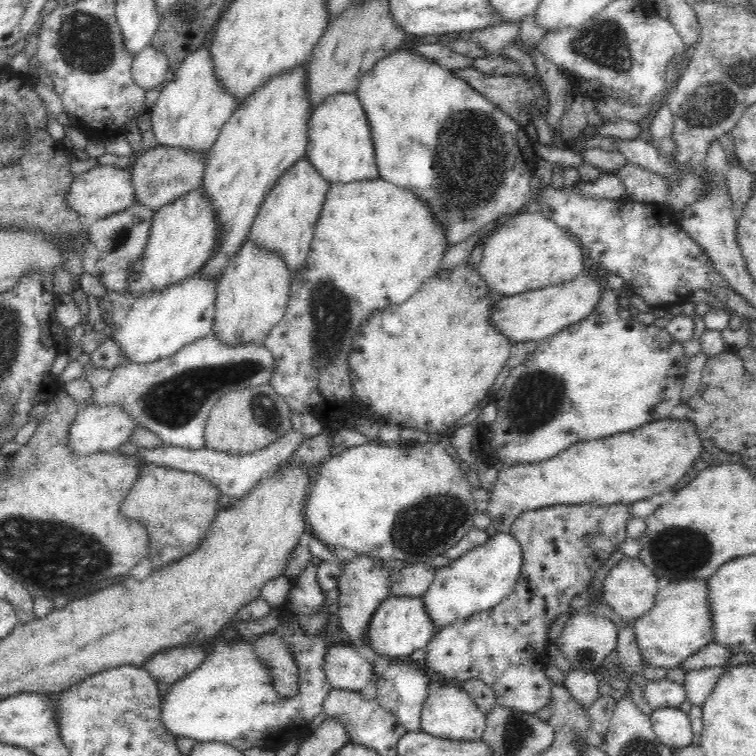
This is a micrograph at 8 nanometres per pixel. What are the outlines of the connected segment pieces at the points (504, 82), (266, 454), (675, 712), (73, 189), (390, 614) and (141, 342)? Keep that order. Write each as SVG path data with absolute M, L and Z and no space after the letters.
M472 67L452 69L452 73L522 126L531 127L531 118L522 110L522 104L535 104L543 113L548 110L546 91L539 79L528 79L524 75L488 76Z
M292 429L284 437L268 445L267 449L263 448L258 452L245 455L226 454L206 447L198 450L188 450L182 447L158 444L154 448L138 449L134 455L134 459L138 459L142 464L150 463L199 474L206 480L213 482L222 495L230 496L232 500L236 500L241 499L244 495L250 494L254 486L268 478L271 471L274 471L274 468L280 462L284 462L300 446L302 440L305 440L304 436L300 432L294 432L294 429Z
M658 708L649 717L654 735L661 744L679 749L693 744L688 714L679 708Z
M98 166L76 175L64 194L64 203L68 209L74 209L80 217L84 218L86 223L126 210L128 206L134 204L134 187L132 187L130 167Z
M390 595L378 605L370 622L368 622L366 632L362 635L364 635L366 646L372 648L378 656L382 658L389 656L396 660L409 656L416 650L424 649L428 640L432 640L432 636L435 634L436 627L430 621L420 597L398 598Z
M196 273L194 276L190 276L190 278L186 278L186 280L182 280L180 284L174 284L174 286L170 286L170 288L166 288L166 290L160 290L160 292L154 292L154 294L148 294L148 296L142 296L142 298L133 298L126 296L124 294L119 294L118 292L107 290L107 297L110 299L113 306L113 317L111 319L111 339L116 343L121 351L121 360L123 362L119 365L121 366L130 366L130 364L150 364L150 362L156 362L158 360L169 358L170 356L174 356L176 352L179 352L187 346L188 344L192 344L195 340L204 338L207 334L211 333L211 328L214 320L214 298L216 298L216 290L217 290L217 282L215 280L203 280L201 278L201 274Z

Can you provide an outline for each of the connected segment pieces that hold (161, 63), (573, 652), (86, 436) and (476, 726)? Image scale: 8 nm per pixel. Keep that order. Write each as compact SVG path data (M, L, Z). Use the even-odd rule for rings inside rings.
M152 46L138 53L131 64L134 83L145 91L159 89L169 78L166 55Z
M588 611L570 616L554 643L574 668L597 671L617 645L616 625Z
M88 405L80 409L76 418L72 420L72 424L68 428L66 445L68 445L70 453L74 453L74 455L89 455L97 452L112 453L120 444L124 444L128 440L134 426L136 426L136 421L130 415L126 415L126 411L122 407Z
M433 679L429 684L427 702L421 711L420 732L455 742L480 742L487 726L485 716L463 689L454 683Z

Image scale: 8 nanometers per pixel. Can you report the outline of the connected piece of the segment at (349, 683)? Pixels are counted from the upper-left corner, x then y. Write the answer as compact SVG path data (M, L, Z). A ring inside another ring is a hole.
M332 645L326 650L323 669L333 689L360 693L378 680L374 662L362 658L350 645Z

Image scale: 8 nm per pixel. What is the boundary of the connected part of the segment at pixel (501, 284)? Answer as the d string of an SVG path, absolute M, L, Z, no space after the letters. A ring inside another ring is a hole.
M521 211L505 217L480 245L484 252L478 273L489 291L506 296L568 283L581 275L583 268L580 244L552 220L538 213Z

